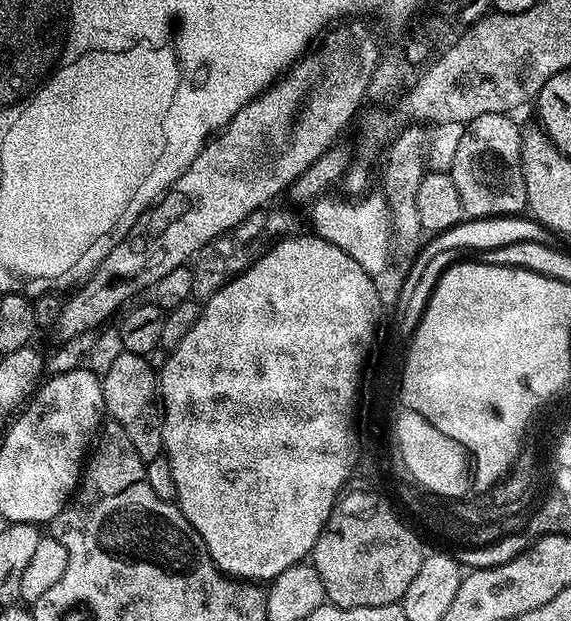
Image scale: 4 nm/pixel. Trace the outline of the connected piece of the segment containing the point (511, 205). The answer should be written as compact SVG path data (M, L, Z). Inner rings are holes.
M506 114L478 116L467 123L458 134L458 148L454 151L454 164L451 168L454 188L462 200L462 208L469 219L498 217L500 215L523 215L528 210L526 180L522 172L522 130L516 127L515 117Z

